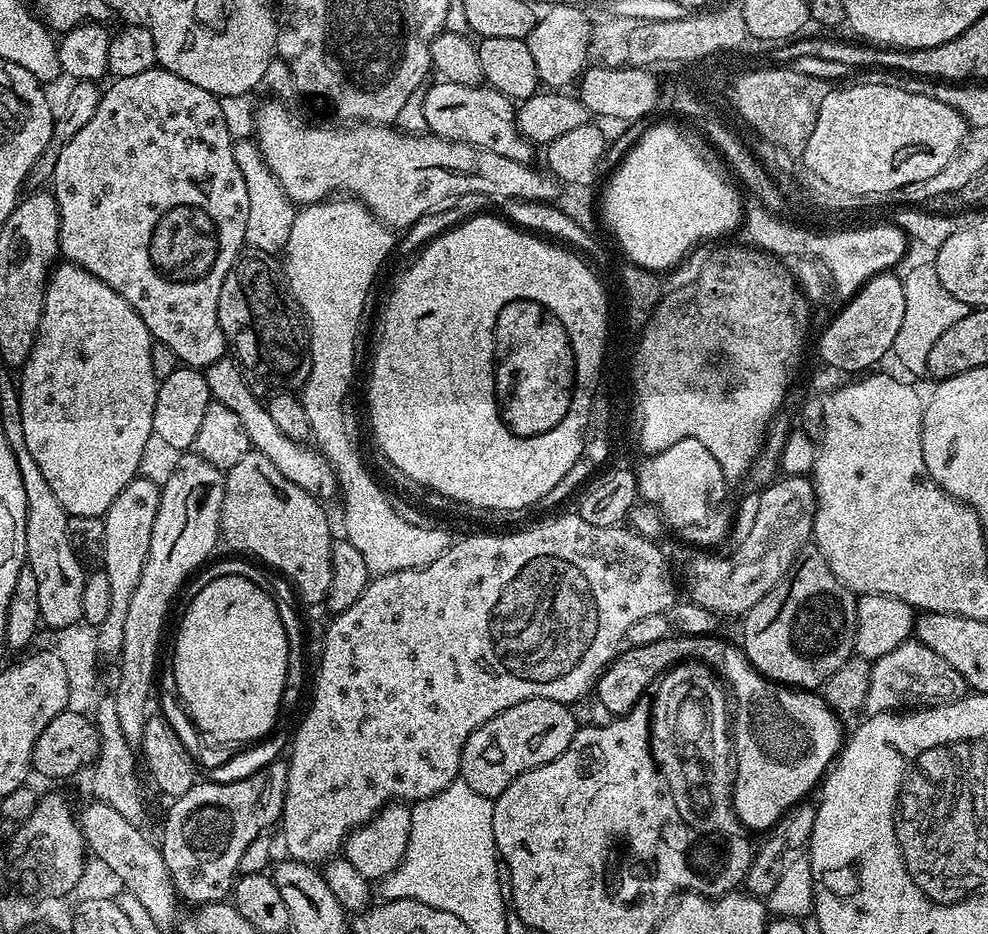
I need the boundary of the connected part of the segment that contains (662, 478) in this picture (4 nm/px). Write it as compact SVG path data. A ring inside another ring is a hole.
M686 438L674 442L666 450L653 453L644 458L640 468L636 470L637 495L652 505L660 515L663 525L668 527L684 542L692 546L700 546L702 550L710 550L729 535L730 524L722 514L722 504L726 496L728 479L724 471L718 466L717 459L710 454L706 446L696 438Z

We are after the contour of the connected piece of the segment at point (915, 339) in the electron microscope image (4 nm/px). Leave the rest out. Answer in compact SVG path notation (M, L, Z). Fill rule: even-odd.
M931 263L920 264L908 273L903 273L904 293L906 294L906 314L902 326L898 326L898 338L894 338L891 355L908 372L916 376L924 376L928 371L928 355L934 342L954 326L954 322L962 322L966 318L969 307L966 302L958 302L950 290L938 282L938 274Z

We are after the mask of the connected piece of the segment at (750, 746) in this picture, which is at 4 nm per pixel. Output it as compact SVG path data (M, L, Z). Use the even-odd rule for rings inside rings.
M669 634L669 636L667 636L666 638L662 638L658 642L649 642L647 644L647 646L628 646L628 647L625 647L623 650L616 653L616 657L614 657L614 659L612 659L610 661L607 668L605 668L604 671L601 672L600 675L596 677L596 679L594 681L594 693L596 692L596 700L597 700L598 703L601 704L602 707L605 708L606 711L612 712L611 715L613 717L624 716L625 714L627 714L627 712L629 710L631 710L631 708L633 706L635 706L635 704L639 700L645 699L646 693L649 691L649 689L651 689L653 687L653 685L655 685L657 683L657 681L659 681L660 677L663 676L664 673L668 671L668 669L674 667L675 664L678 664L678 663L681 663L681 662L688 662L688 661L699 662L699 663L711 668L713 673L719 674L721 677L723 677L722 675L724 675L725 678L728 679L728 684L729 685L727 684L727 687L730 689L730 692L731 692L730 687L732 687L732 692L733 692L734 695L736 695L736 708L735 708L735 704L734 704L734 787L732 789L732 807L736 809L736 817L739 818L741 824L743 824L745 828L747 828L749 830L755 830L755 828L764 828L763 830L771 829L772 825L774 825L778 822L778 818L781 816L781 814L784 811L787 810L787 808L792 808L796 804L801 803L801 801L803 801L805 799L805 797L807 797L807 796L804 796L804 795L806 795L807 792L810 791L812 787L814 787L813 789L815 789L817 787L817 785L819 785L821 783L822 777L825 775L825 773L827 773L829 771L830 765L833 763L833 761L835 761L835 759L836 759L841 747L842 747L842 735L840 736L840 724L839 724L838 721L836 721L836 720L839 720L838 716L837 716L837 713L833 712L832 709L829 708L828 703L826 701L824 701L823 695L817 694L815 691L812 691L812 690L793 690L791 687L788 687L788 686L785 686L785 685L782 685L782 684L777 684L776 681L770 680L770 679L768 679L768 677L760 675L760 673L757 672L756 669L752 667L752 663L750 663L750 661L748 661L748 658L747 658L747 656L744 655L743 651L741 651L741 649L739 647L737 647L737 645L736 645L736 648L735 648L734 645L727 644L727 642L724 641L722 637L720 637L720 634L709 634L707 636L686 636L686 635L683 635L683 634Z

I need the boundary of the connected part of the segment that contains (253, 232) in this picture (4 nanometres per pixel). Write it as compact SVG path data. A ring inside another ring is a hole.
M251 139L235 141L233 143L234 158L238 168L246 181L246 190L249 195L249 217L246 218L245 243L255 251L277 255L283 251L290 238L290 229L296 217L296 208L289 199L280 180L273 174L261 156L260 148Z

